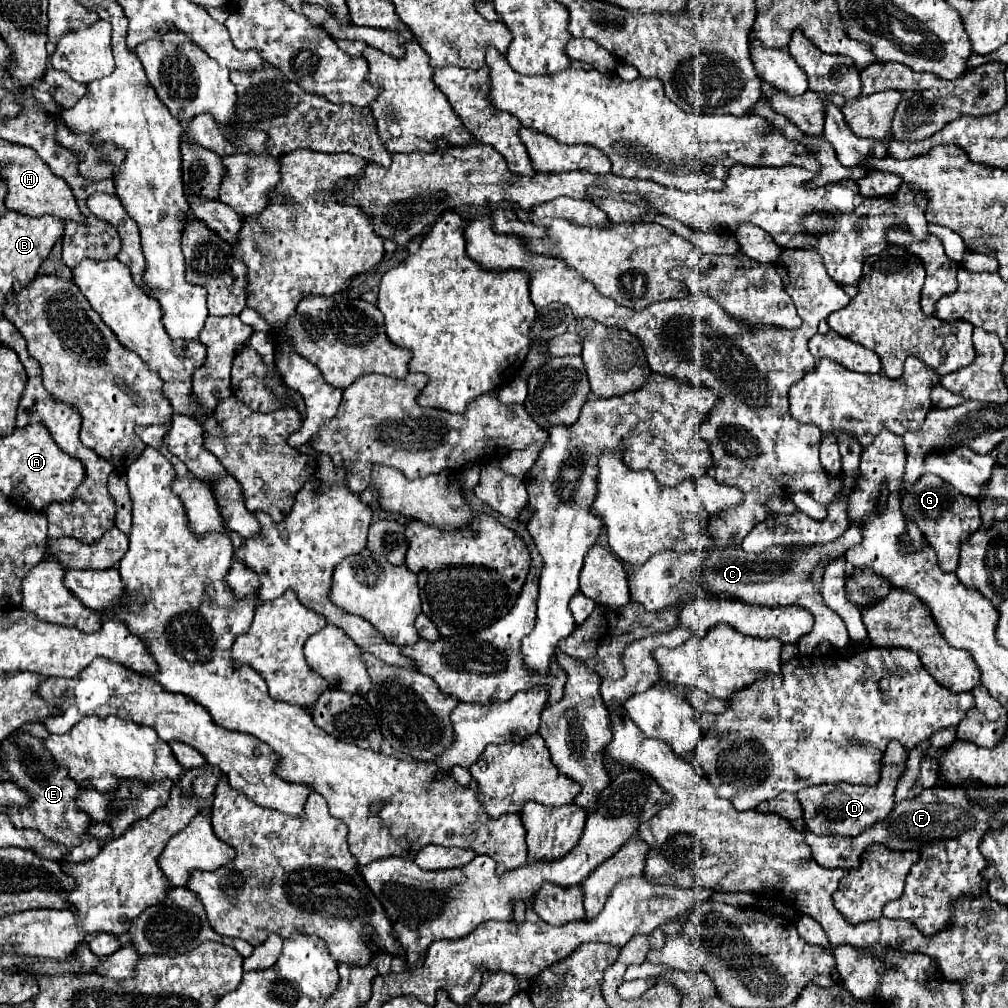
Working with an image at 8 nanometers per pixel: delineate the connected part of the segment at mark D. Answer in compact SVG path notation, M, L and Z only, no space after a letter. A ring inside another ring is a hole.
M891 741L881 757L881 779L875 785L819 785L807 787L797 793L797 799L803 807L803 821L815 835L859 835L863 829L869 829L873 823L885 819L895 805L895 789L905 771L907 751L899 741ZM827 797L827 807L823 807Z

